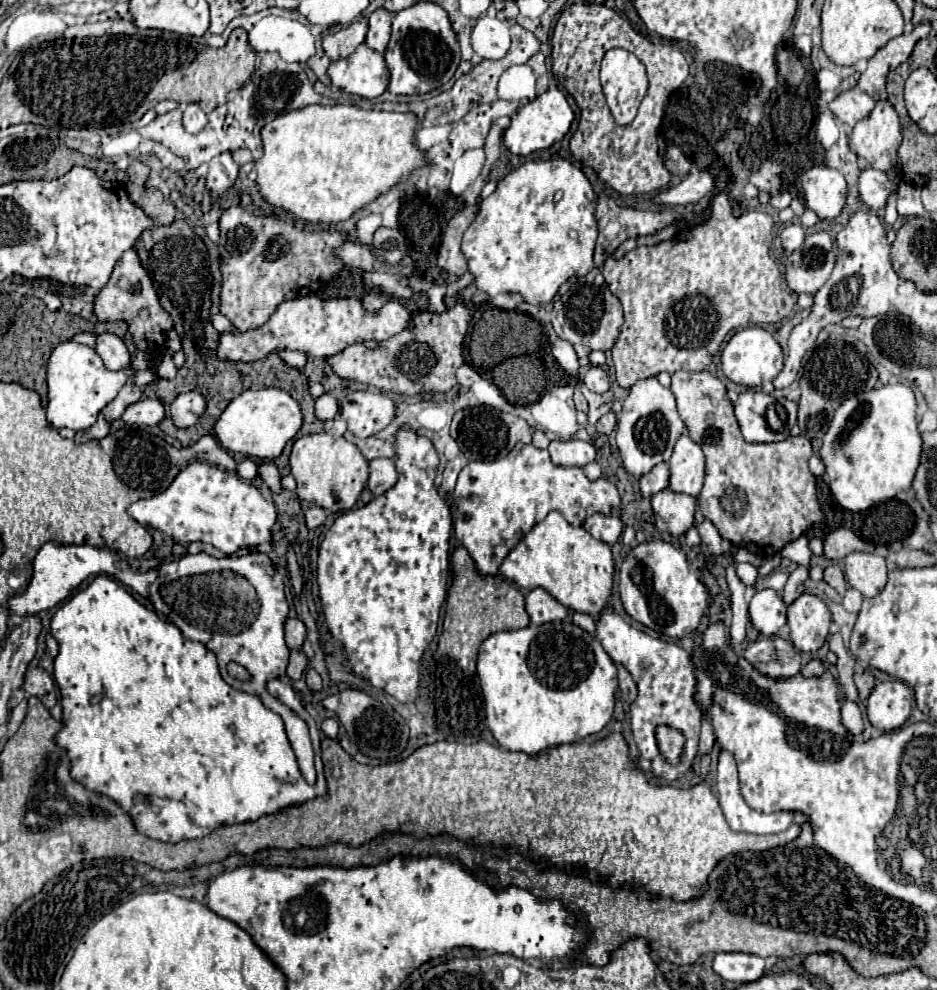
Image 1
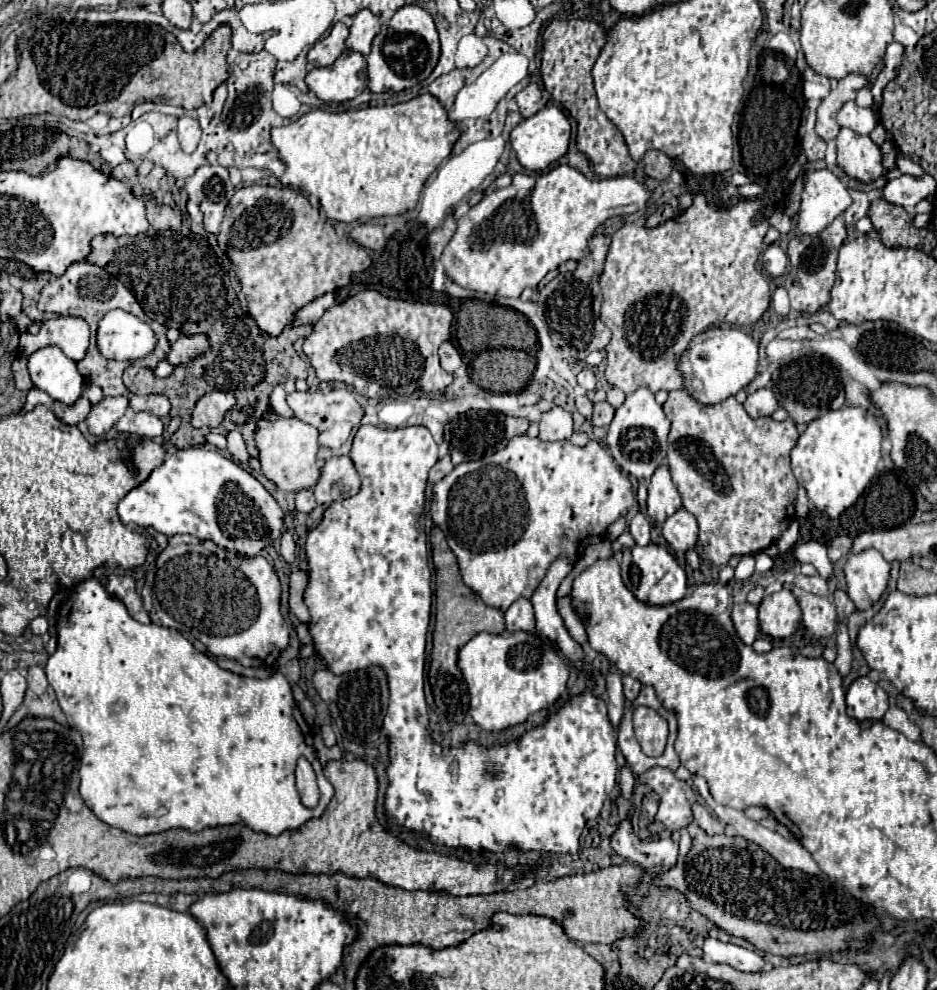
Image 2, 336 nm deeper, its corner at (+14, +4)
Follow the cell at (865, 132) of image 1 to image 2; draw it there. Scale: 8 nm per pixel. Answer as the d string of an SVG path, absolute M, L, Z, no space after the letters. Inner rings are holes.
M840 129L836 137L836 147L838 165L848 177L858 179L862 183L872 183L878 177L886 175L886 169L882 165L882 151L868 135L858 135L850 129Z

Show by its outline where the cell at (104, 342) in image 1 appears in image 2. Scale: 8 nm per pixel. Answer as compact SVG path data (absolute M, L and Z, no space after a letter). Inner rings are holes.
M54 317L42 323L36 335L22 333L20 335L20 349L24 355L32 355L34 351L56 345L62 353L74 361L80 361L86 355L90 343L90 329L88 323L80 317Z

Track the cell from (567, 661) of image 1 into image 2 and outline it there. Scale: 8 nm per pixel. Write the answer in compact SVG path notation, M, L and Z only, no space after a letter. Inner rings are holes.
M516 631L512 635L478 633L460 649L458 667L464 675L464 681L470 693L468 713L486 731L504 731L512 725L524 723L532 713L550 707L562 695L568 681L568 663L560 657L560 653L548 647L538 635L532 635L526 631Z

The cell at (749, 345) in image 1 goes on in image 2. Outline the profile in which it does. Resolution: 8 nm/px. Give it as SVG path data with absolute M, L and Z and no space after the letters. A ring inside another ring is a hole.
M710 327L702 333L698 333L686 347L686 351L682 353L680 361L678 361L678 371L682 375L682 389L688 391L694 401L698 401L700 405L716 405L722 403L724 399L728 399L730 395L736 395L740 389L744 389L758 373L758 343L752 339L752 335L744 333L738 327Z

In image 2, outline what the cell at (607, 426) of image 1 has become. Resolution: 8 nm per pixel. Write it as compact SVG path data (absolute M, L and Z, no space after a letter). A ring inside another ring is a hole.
M600 401L600 403L594 403L594 413L592 413L592 425L594 427L608 427L614 419L614 407L606 401Z

